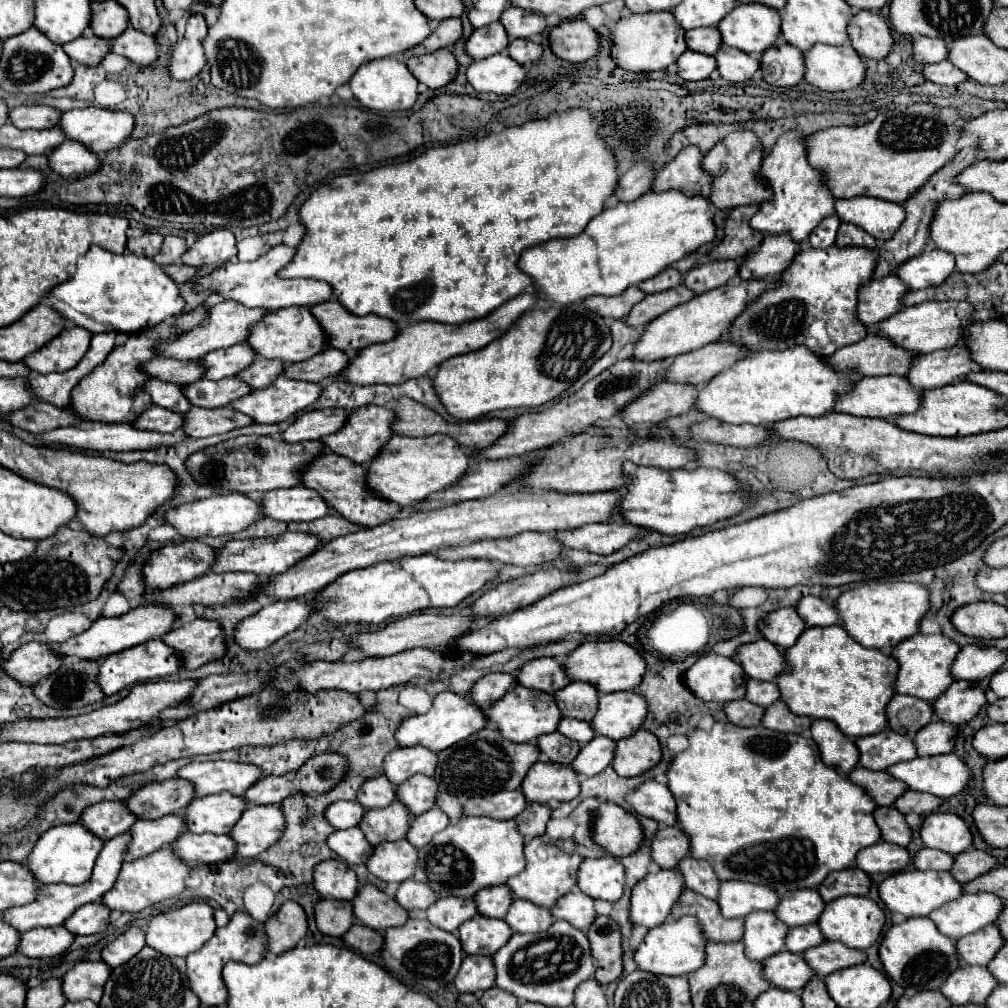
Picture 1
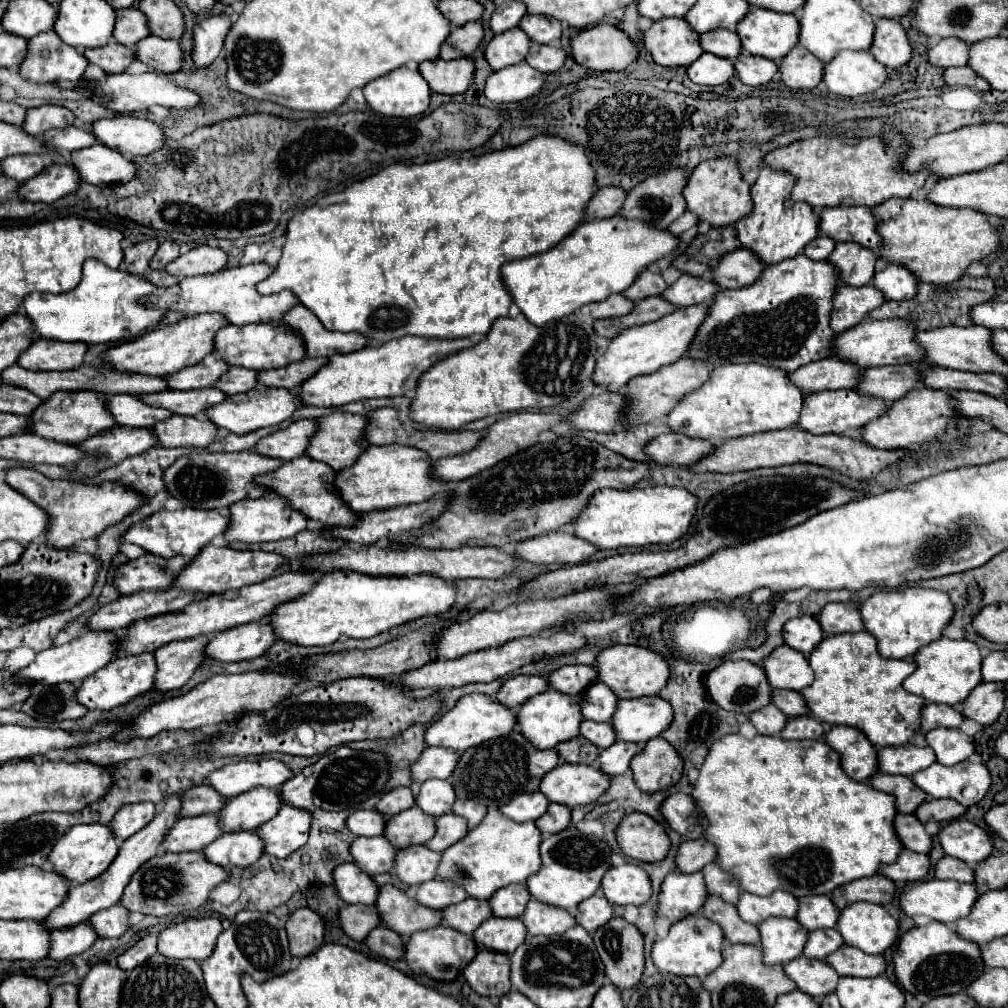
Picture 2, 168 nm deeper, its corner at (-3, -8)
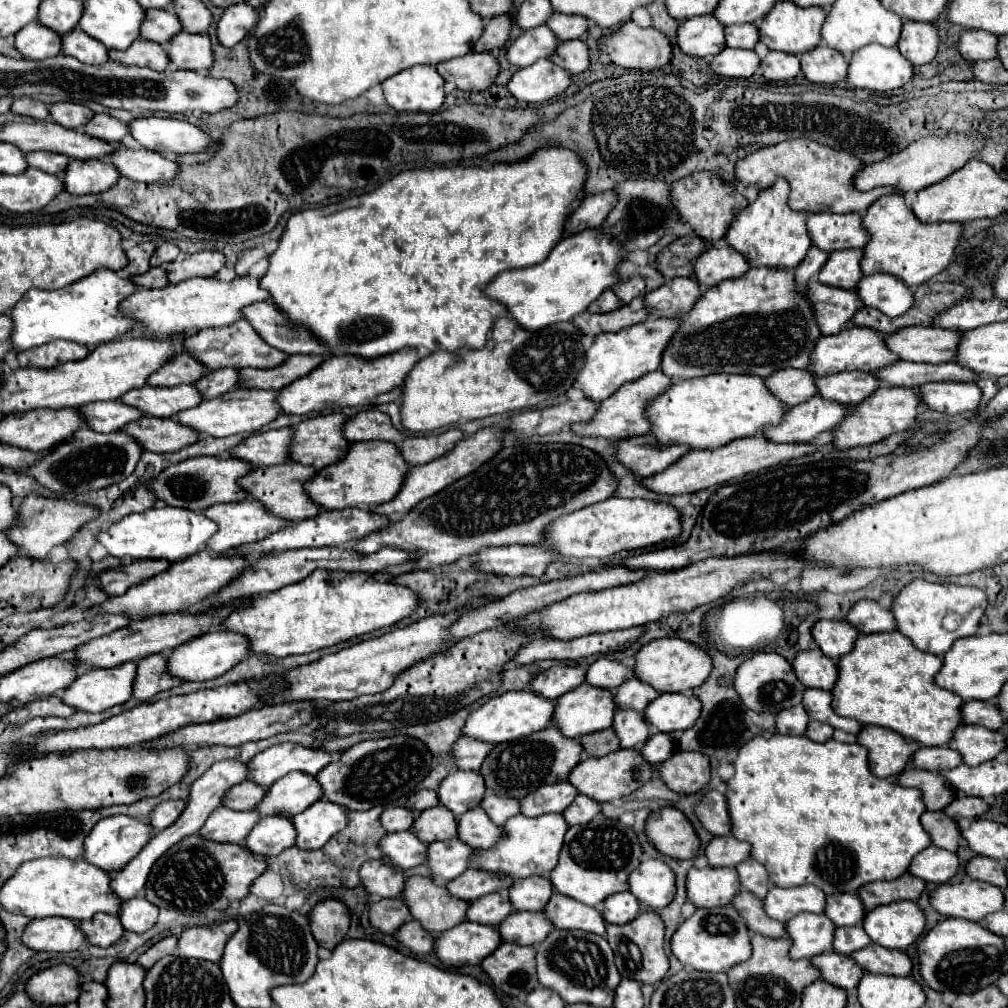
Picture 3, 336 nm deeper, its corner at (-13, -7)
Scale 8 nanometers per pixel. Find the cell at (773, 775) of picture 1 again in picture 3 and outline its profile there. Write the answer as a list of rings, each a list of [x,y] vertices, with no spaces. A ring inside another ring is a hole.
[[[774,734],[768,740],[762,738],[762,736],[756,736],[740,748],[738,758],[734,762],[734,768],[736,768],[736,774],[734,774],[732,780],[728,780],[728,792],[726,792],[730,818],[732,818],[732,836],[752,844],[752,858],[766,866],[766,870],[770,872],[770,880],[776,886],[816,884],[826,894],[836,894],[836,892],[856,894],[858,888],[868,884],[868,882],[900,878],[902,874],[908,872],[912,858],[932,844],[930,834],[920,824],[920,816],[926,812],[926,806],[922,802],[922,790],[904,788],[900,784],[894,784],[894,782],[888,782],[888,780],[882,780],[882,778],[874,776],[868,770],[868,750],[860,744],[842,744],[842,742],[836,742],[836,740],[828,740],[824,744],[818,744],[818,742],[812,742],[806,736],[784,736],[784,734]]]

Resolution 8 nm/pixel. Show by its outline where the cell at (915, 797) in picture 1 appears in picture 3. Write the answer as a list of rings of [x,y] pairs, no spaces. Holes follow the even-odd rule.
[[[958,796],[954,798],[954,802],[950,806],[944,808],[944,814],[950,816],[952,820],[958,818],[980,818],[982,814],[986,814],[990,810],[990,806],[982,800],[982,798],[970,798],[970,796]]]

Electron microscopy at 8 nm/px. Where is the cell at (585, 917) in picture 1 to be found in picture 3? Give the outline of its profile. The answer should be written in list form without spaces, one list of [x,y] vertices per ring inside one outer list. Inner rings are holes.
[[[630,892],[612,894],[602,904],[602,916],[608,924],[626,924],[640,914],[640,902]]]

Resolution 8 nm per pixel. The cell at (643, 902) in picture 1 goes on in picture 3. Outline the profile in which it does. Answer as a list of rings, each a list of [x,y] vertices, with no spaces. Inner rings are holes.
[[[692,868],[686,878],[688,900],[698,908],[728,906],[738,894],[738,872],[734,868]]]

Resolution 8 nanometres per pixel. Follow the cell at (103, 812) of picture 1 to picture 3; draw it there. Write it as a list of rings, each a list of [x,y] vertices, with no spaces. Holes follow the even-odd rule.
[[[168,800],[168,802],[162,802],[160,806],[156,806],[148,820],[154,826],[154,830],[160,832],[160,830],[172,826],[184,808],[186,808],[186,800]]]

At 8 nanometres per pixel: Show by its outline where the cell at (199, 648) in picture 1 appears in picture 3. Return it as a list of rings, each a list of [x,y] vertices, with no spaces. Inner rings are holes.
[[[152,654],[152,656],[138,660],[132,698],[148,702],[158,692],[170,690],[178,684],[182,684],[182,682],[176,678],[170,678],[170,674],[166,674],[166,654]]]

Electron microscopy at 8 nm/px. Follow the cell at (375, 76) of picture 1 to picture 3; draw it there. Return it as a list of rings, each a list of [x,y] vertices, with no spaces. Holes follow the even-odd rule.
[[[412,66],[382,82],[386,102],[400,112],[434,112],[444,102],[444,78],[434,66]]]

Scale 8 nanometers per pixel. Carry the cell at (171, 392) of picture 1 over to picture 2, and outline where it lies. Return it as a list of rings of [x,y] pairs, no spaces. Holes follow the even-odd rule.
[[[134,395],[108,397],[108,409],[118,425],[128,425],[128,427],[150,427],[172,415],[168,409],[152,407]]]

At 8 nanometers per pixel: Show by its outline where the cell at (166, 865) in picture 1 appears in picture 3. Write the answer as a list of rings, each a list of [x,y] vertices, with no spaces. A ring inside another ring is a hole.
[[[194,834],[174,844],[162,858],[158,858],[146,882],[146,898],[160,908],[168,906],[170,910],[186,910],[186,914],[226,910],[230,902],[242,900],[250,894],[252,882],[264,874],[266,868],[266,860],[252,854],[242,844],[210,842],[200,834]]]

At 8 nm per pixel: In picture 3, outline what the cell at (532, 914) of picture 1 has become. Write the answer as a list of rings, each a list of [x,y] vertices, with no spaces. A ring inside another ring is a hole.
[[[554,892],[544,912],[556,928],[584,930],[598,936],[606,936],[606,922],[600,910],[586,906],[582,902],[574,902],[574,898],[566,898],[564,894]]]

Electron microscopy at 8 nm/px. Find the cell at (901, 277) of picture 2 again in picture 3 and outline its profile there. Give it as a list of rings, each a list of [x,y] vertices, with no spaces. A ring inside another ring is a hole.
[[[890,274],[864,276],[856,286],[856,294],[864,306],[876,308],[890,318],[904,314],[914,302],[906,284]]]

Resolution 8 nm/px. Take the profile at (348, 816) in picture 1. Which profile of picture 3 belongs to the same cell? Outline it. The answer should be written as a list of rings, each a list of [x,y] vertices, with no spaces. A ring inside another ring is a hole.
[[[392,806],[386,808],[382,812],[382,826],[388,832],[400,832],[400,830],[410,830],[414,824],[416,812],[408,810],[408,808],[400,808],[400,806]]]

